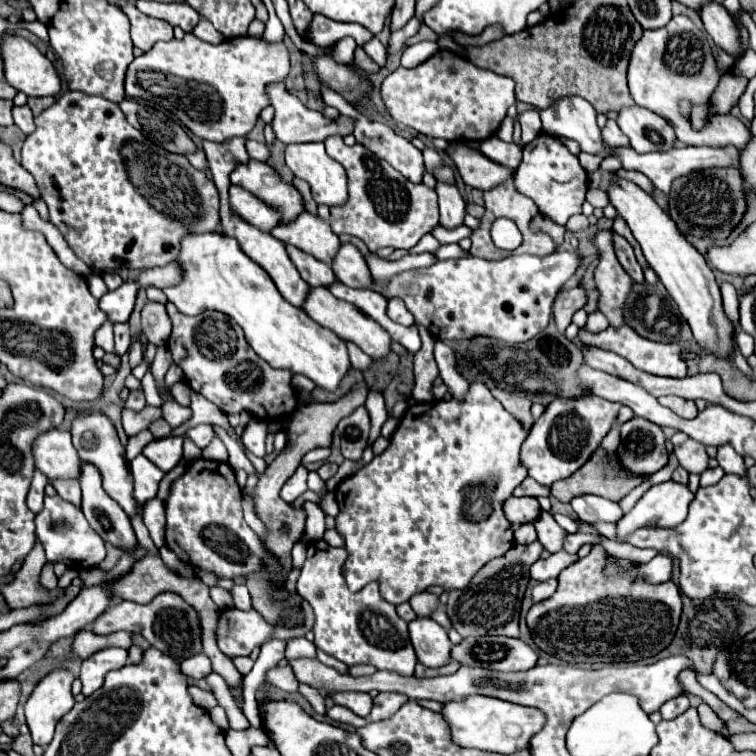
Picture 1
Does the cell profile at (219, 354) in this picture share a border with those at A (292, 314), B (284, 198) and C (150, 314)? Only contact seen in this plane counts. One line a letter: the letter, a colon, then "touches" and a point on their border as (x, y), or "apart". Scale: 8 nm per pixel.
A: touches (242, 332)
B: apart
C: touches (170, 323)

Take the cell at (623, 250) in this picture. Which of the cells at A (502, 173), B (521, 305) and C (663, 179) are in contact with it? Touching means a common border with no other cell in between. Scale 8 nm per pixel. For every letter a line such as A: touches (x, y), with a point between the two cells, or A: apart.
A: apart
B: apart
C: apart

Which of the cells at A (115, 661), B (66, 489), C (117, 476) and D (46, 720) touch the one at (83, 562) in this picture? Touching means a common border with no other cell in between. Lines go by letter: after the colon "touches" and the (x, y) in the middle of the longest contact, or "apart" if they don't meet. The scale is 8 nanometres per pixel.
A: apart
B: touches (68, 501)
C: apart
D: apart

